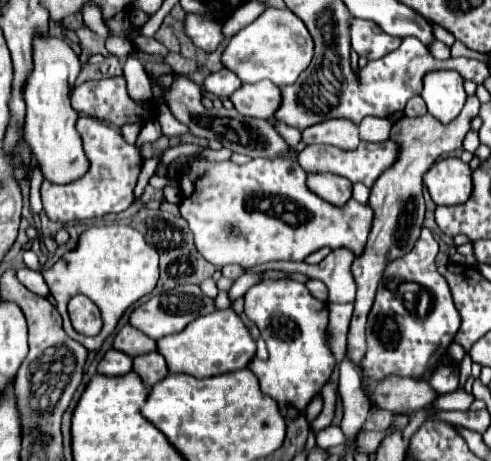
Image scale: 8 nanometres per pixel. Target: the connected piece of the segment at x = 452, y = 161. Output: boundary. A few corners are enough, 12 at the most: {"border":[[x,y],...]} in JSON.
{"border":[[457,157],[439,159],[423,183],[437,205],[471,195],[471,169]]}

